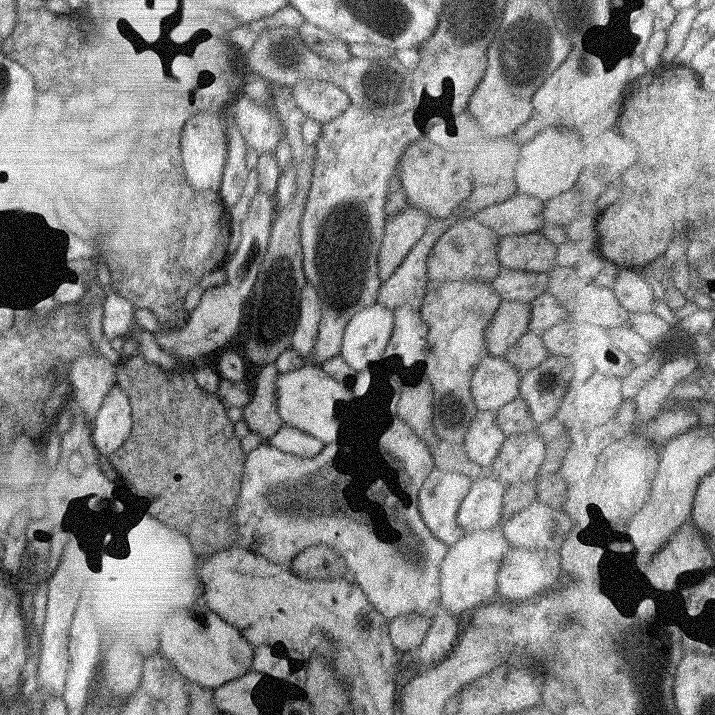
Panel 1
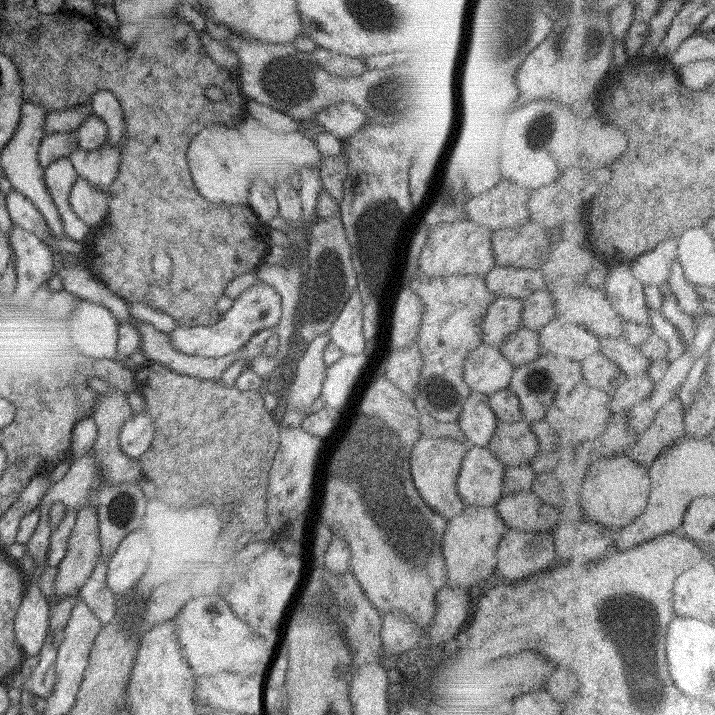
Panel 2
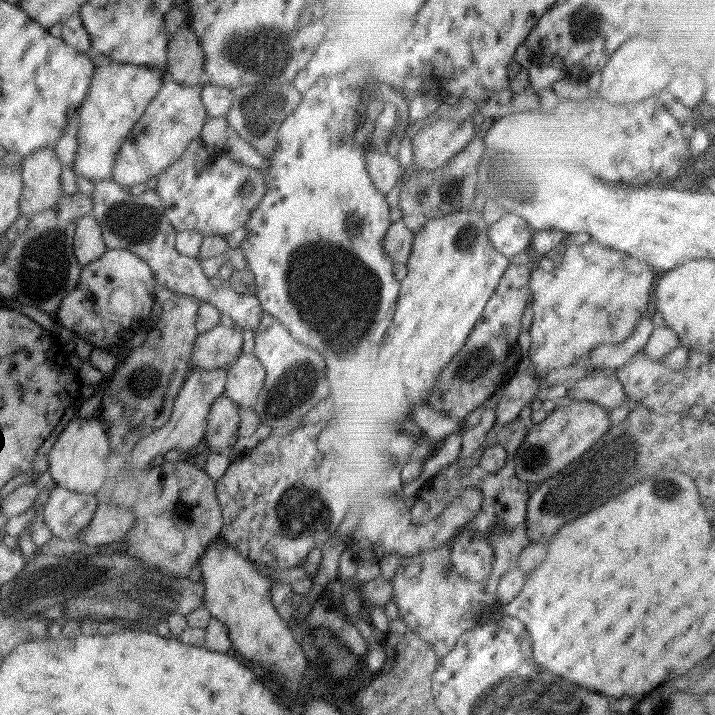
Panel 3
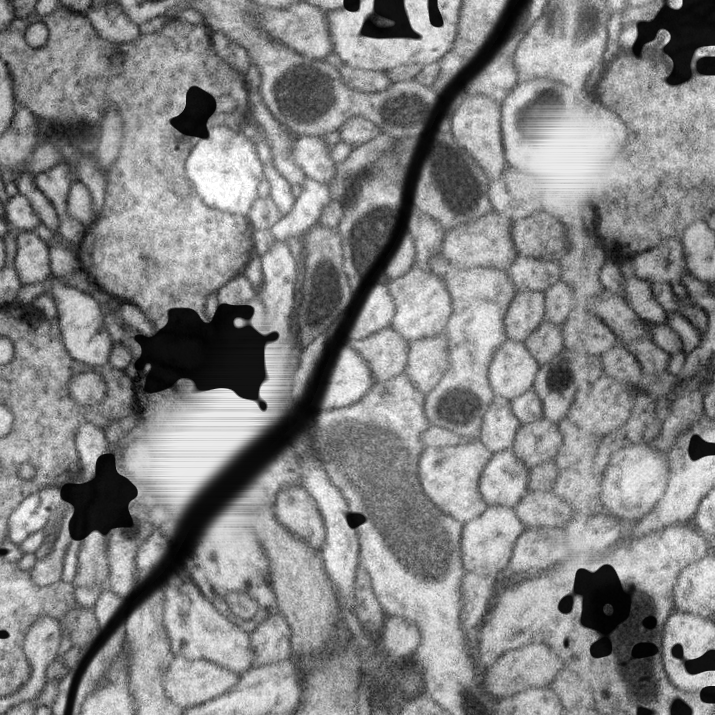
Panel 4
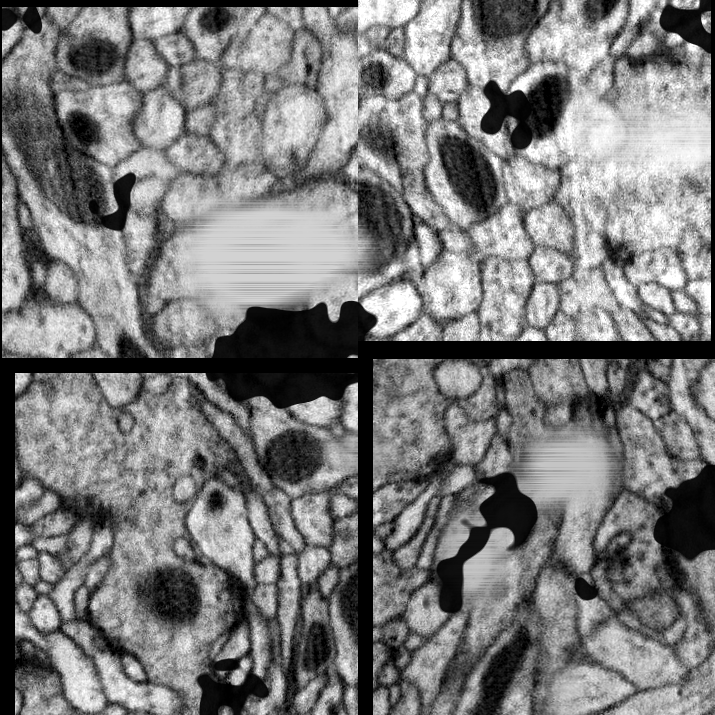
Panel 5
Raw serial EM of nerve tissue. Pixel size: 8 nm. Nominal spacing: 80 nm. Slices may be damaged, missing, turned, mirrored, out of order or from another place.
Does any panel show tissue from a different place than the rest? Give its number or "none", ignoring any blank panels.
3

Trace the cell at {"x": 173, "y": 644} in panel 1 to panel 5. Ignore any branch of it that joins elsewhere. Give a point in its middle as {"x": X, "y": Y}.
{"x": 648, "y": 664}

